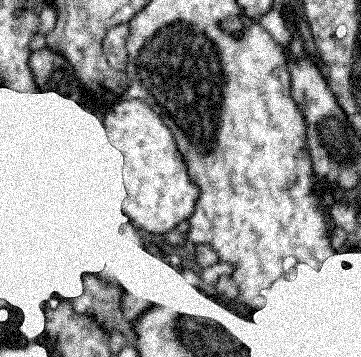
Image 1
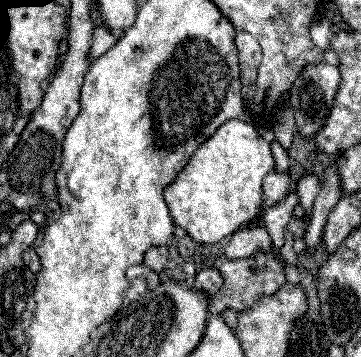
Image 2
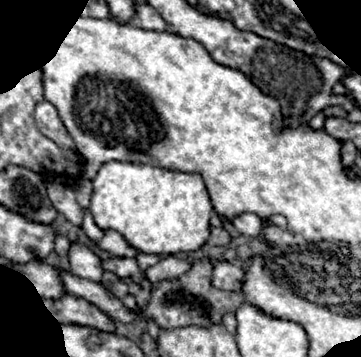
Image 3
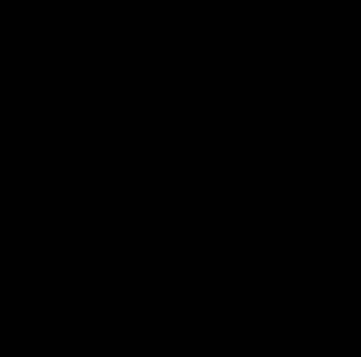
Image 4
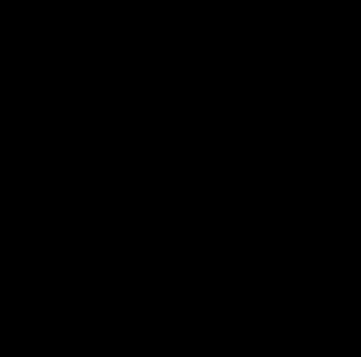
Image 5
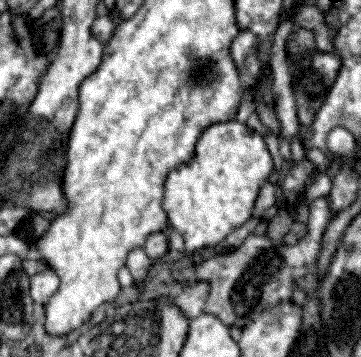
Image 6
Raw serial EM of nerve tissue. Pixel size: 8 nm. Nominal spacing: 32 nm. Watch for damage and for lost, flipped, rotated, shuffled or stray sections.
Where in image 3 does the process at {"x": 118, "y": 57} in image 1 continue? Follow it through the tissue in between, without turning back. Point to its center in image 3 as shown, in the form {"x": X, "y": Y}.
{"x": 47, "y": 122}

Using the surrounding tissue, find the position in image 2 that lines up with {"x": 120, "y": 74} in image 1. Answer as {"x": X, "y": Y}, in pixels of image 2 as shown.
{"x": 247, "y": 89}

